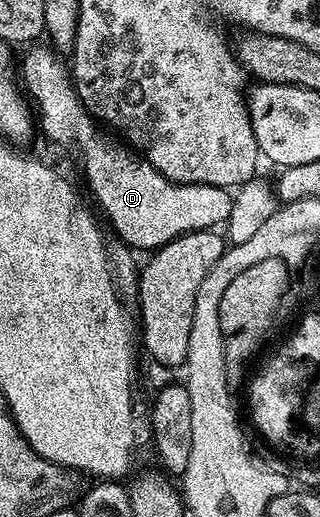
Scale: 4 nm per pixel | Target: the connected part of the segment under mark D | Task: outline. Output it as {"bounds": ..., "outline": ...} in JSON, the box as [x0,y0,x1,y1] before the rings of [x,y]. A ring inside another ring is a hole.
{"bounds":[19,46,233,250],"outline":[[[39,46],[30,47],[28,49],[30,52],[19,60],[19,80],[23,85],[23,91],[35,105],[35,116],[39,121],[40,131],[41,128],[45,131],[45,136],[51,143],[74,152],[81,159],[81,168],[85,171],[86,182],[89,183],[89,192],[97,199],[96,207],[99,212],[101,207],[100,215],[102,217],[105,215],[109,219],[110,226],[117,231],[116,239],[120,243],[128,244],[134,250],[140,248],[156,250],[188,232],[204,232],[224,225],[229,219],[233,205],[233,192],[230,189],[210,184],[177,184],[174,180],[159,174],[159,170],[155,170],[155,166],[151,166],[151,162],[147,162],[140,152],[130,148],[94,120],[93,113],[85,109],[73,86],[66,61],[64,64],[61,61],[64,59],[52,47],[37,47]]]}

